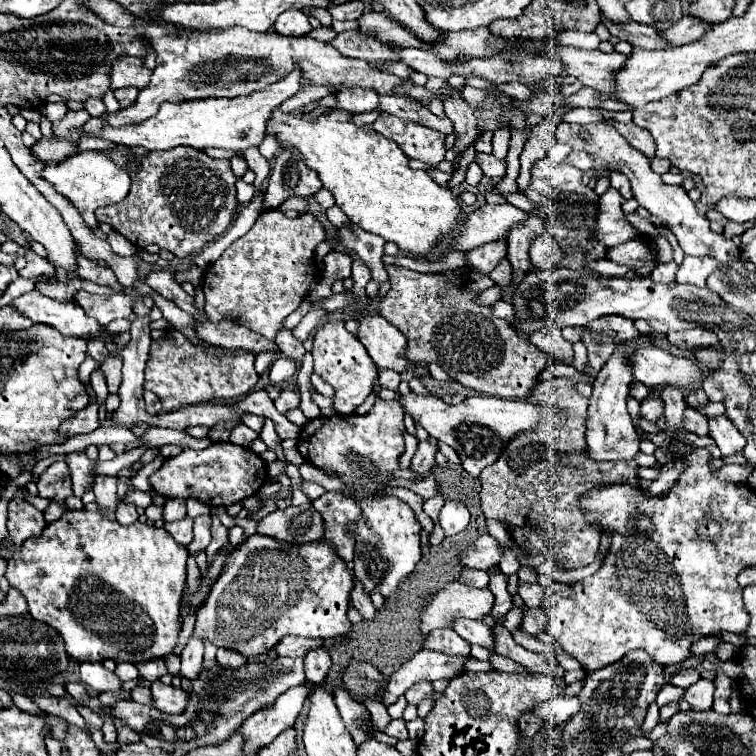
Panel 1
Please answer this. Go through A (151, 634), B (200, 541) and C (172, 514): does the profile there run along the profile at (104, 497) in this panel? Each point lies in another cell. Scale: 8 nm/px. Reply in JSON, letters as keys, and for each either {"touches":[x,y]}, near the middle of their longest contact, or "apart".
{"A":{"touches":[106,515]},"B":"apart","C":"apart"}

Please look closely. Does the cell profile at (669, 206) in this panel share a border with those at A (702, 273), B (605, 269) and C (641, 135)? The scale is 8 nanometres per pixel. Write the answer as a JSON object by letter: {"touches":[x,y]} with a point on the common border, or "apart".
{"A":{"touches":[703,256]},"B":"apart","C":{"touches":[629,142]}}

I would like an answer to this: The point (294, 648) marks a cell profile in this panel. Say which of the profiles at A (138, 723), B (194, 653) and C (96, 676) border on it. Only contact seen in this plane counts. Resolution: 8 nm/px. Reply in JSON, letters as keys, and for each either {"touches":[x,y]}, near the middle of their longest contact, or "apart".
{"A":{"touches":[290,657]},"B":"apart","C":"apart"}

